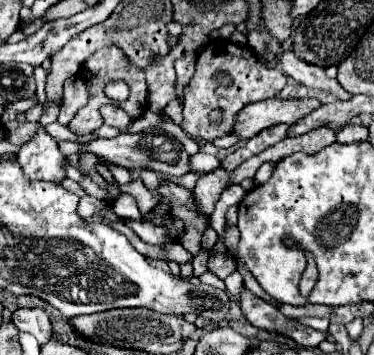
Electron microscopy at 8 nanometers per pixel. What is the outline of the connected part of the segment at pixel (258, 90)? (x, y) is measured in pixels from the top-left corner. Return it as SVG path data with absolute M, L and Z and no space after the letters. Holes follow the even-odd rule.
M212 40L198 54L196 72L194 72L192 80L188 82L188 86L184 88L184 120L182 120L180 126L194 140L200 138L200 140L212 142L212 140L216 140L216 138L226 134L230 135L230 132L236 126L238 112L246 104L274 98L284 86L286 86L286 74L276 70L276 68L264 66L264 62L260 62L260 58L248 46L238 46L238 44L232 44L230 40ZM216 74L228 76L230 78L230 86L220 84ZM214 108L222 108L224 110L224 120L222 120L224 124L216 124L216 126L210 124L208 110L214 110Z

